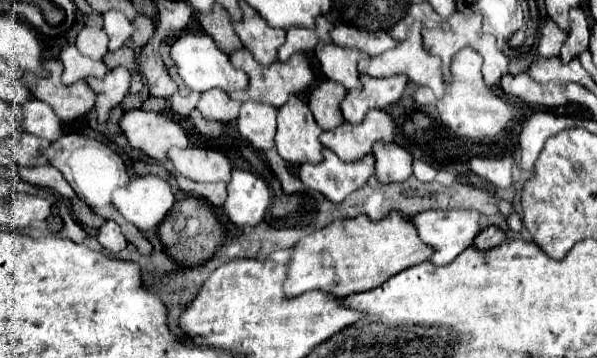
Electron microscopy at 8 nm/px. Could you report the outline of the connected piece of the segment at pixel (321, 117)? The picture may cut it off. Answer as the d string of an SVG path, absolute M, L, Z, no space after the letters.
M325 79L313 87L309 95L309 109L323 131L335 129L345 121L339 107L343 97L345 97L345 89L335 81Z

